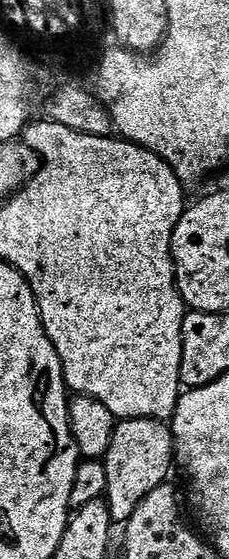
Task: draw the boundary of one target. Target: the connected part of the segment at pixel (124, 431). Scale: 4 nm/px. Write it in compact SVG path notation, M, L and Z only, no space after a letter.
M124 420L114 425L112 442L104 457L106 465L106 504L110 507L110 518L114 522L124 522L136 510L136 506L156 486L167 483L170 464L175 463L174 434L169 423L160 420Z

